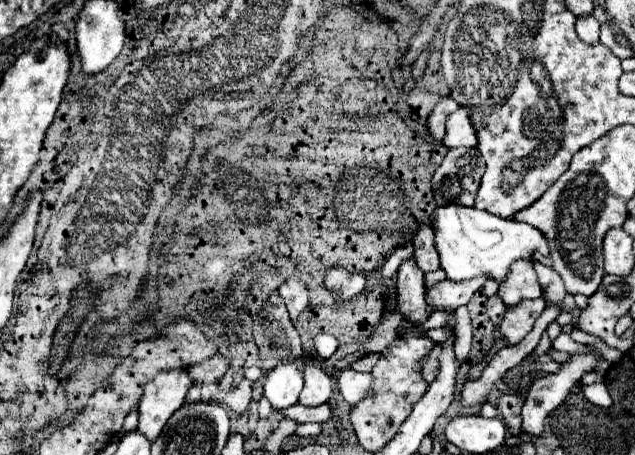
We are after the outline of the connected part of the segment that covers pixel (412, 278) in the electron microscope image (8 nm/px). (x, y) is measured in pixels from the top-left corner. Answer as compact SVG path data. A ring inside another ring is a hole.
M408 259L398 269L398 281L396 281L396 307L402 313L402 317L412 323L412 331L422 333L422 337L428 339L428 331L418 327L424 323L430 315L424 305L424 273L416 267L414 259Z

